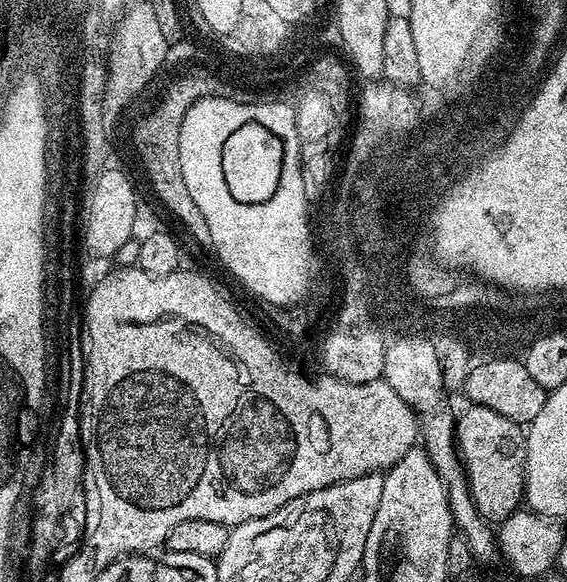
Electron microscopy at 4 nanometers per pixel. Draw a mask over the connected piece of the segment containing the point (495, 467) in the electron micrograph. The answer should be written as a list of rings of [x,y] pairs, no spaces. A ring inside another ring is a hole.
[[[466,405],[466,410],[456,415],[455,437],[457,453],[461,456],[461,464],[465,467],[465,478],[469,482],[469,491],[475,500],[475,508],[490,524],[500,524],[507,516],[522,509],[525,500],[525,435],[522,423],[511,420],[491,408]]]

